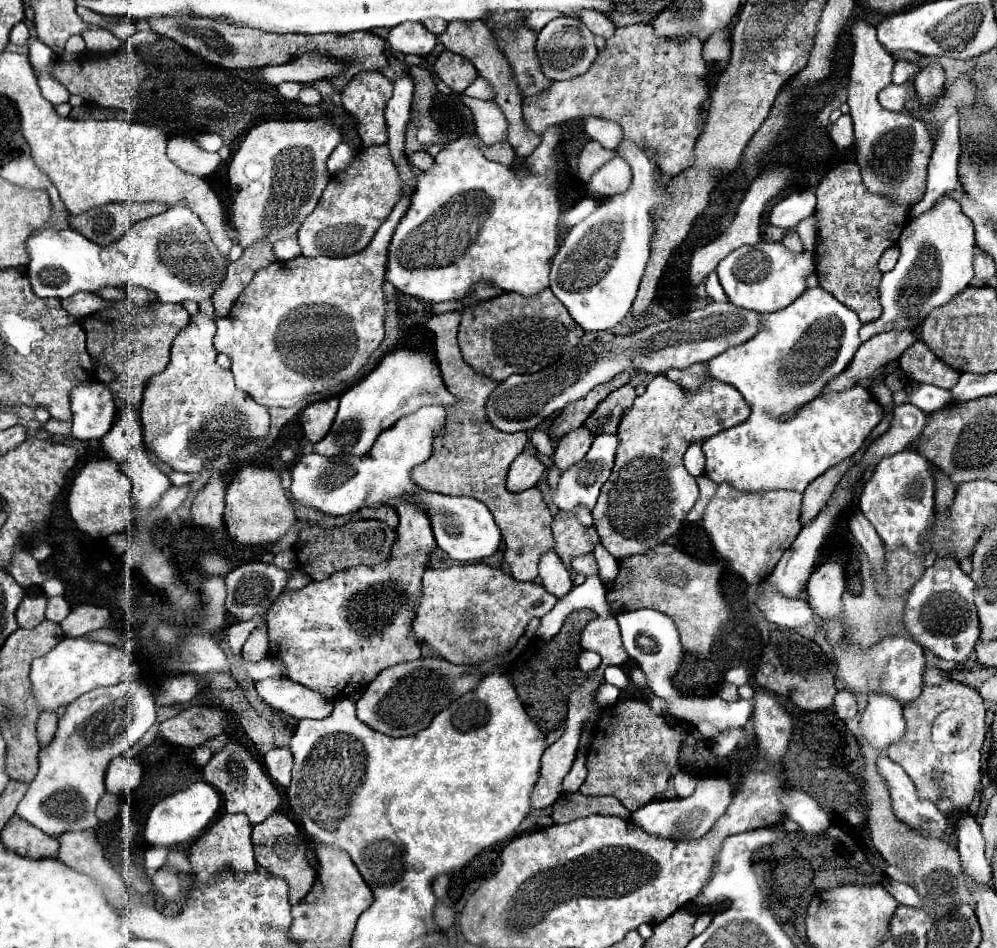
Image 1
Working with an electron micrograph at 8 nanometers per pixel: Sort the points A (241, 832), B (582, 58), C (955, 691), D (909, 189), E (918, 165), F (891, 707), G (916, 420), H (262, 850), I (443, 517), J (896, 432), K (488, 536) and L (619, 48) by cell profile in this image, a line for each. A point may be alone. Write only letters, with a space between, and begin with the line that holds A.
A
B
C
D E
F
G J
H
I K
L

